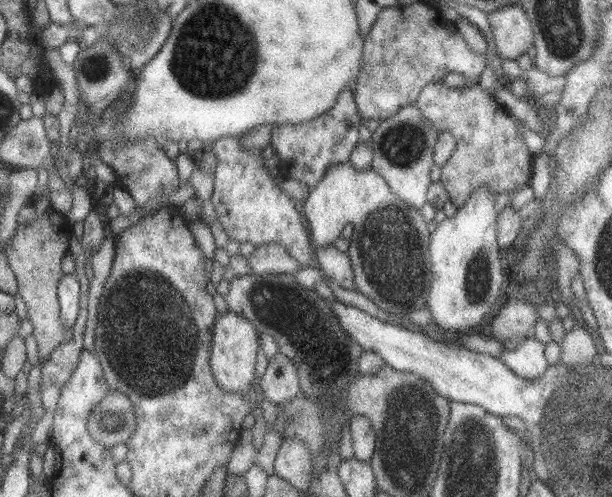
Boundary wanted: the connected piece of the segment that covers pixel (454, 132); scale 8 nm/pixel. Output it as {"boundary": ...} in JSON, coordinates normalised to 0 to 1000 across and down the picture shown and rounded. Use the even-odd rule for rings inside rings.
{"boundary":[[[717,163],[701,167],[685,183],[676,211],[688,237],[717,270],[732,266],[743,280],[743,302],[721,336],[716,370],[745,419],[752,419],[770,384],[784,374],[797,374],[807,396],[822,384],[842,386],[863,376],[869,318],[846,264],[848,249],[779,169],[742,179]]]}

